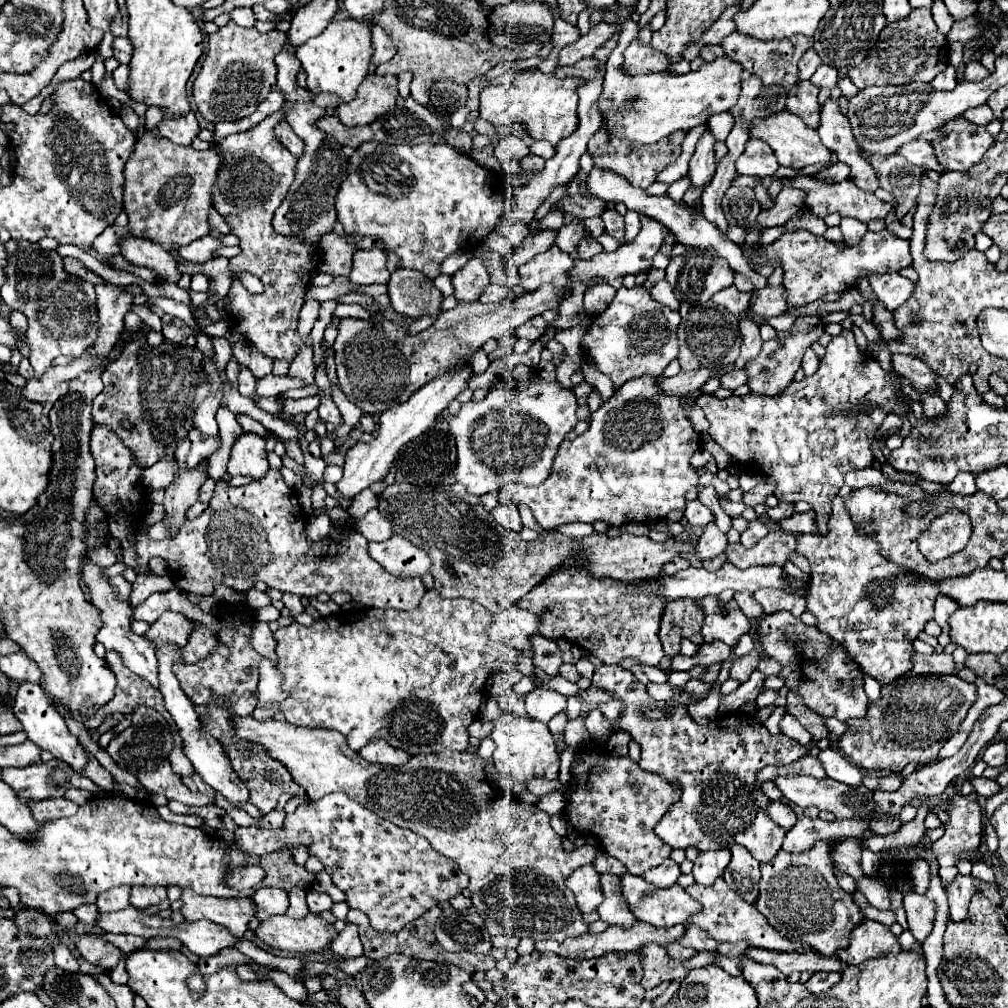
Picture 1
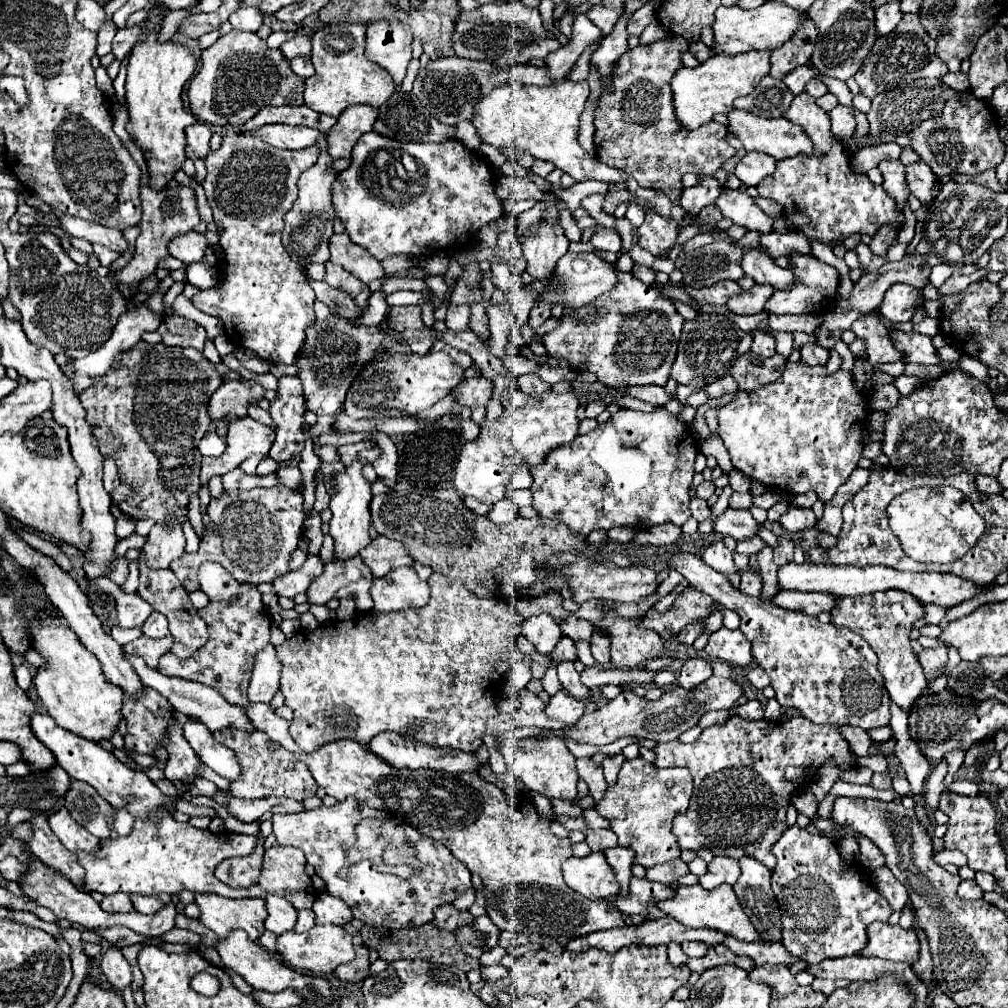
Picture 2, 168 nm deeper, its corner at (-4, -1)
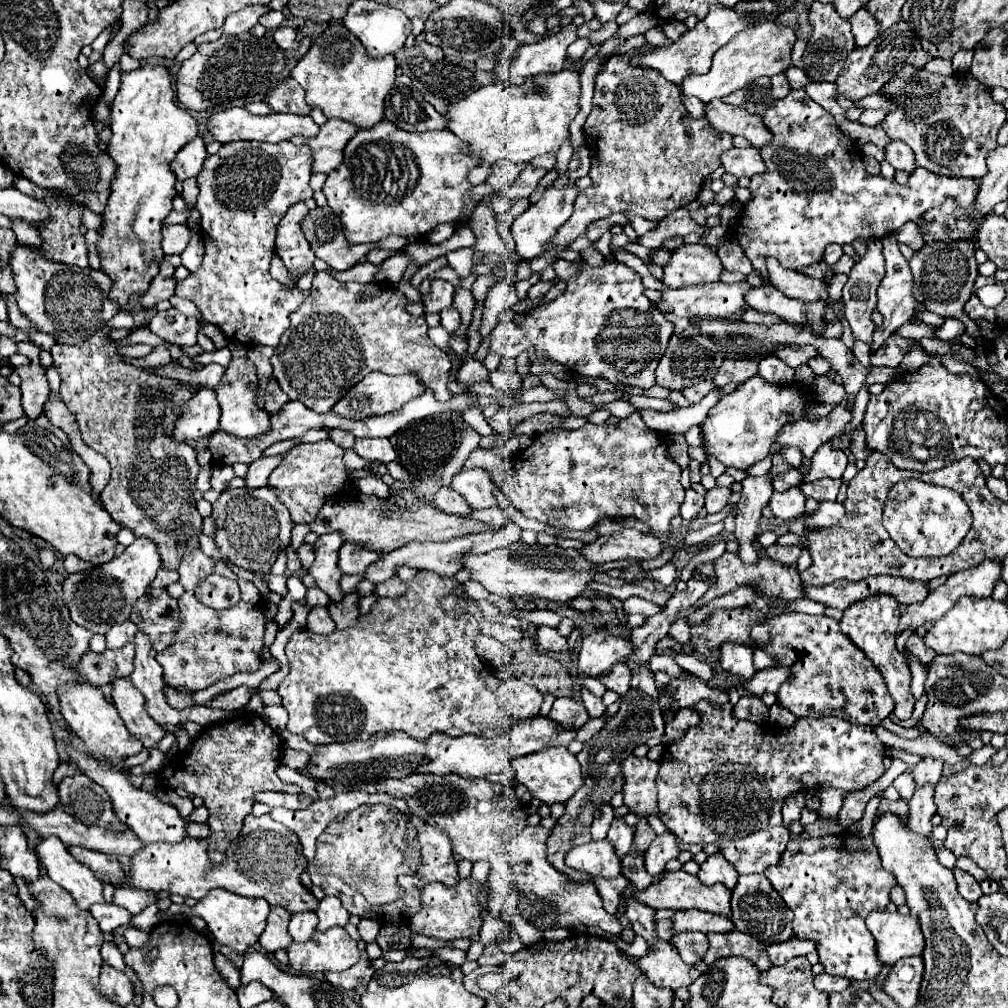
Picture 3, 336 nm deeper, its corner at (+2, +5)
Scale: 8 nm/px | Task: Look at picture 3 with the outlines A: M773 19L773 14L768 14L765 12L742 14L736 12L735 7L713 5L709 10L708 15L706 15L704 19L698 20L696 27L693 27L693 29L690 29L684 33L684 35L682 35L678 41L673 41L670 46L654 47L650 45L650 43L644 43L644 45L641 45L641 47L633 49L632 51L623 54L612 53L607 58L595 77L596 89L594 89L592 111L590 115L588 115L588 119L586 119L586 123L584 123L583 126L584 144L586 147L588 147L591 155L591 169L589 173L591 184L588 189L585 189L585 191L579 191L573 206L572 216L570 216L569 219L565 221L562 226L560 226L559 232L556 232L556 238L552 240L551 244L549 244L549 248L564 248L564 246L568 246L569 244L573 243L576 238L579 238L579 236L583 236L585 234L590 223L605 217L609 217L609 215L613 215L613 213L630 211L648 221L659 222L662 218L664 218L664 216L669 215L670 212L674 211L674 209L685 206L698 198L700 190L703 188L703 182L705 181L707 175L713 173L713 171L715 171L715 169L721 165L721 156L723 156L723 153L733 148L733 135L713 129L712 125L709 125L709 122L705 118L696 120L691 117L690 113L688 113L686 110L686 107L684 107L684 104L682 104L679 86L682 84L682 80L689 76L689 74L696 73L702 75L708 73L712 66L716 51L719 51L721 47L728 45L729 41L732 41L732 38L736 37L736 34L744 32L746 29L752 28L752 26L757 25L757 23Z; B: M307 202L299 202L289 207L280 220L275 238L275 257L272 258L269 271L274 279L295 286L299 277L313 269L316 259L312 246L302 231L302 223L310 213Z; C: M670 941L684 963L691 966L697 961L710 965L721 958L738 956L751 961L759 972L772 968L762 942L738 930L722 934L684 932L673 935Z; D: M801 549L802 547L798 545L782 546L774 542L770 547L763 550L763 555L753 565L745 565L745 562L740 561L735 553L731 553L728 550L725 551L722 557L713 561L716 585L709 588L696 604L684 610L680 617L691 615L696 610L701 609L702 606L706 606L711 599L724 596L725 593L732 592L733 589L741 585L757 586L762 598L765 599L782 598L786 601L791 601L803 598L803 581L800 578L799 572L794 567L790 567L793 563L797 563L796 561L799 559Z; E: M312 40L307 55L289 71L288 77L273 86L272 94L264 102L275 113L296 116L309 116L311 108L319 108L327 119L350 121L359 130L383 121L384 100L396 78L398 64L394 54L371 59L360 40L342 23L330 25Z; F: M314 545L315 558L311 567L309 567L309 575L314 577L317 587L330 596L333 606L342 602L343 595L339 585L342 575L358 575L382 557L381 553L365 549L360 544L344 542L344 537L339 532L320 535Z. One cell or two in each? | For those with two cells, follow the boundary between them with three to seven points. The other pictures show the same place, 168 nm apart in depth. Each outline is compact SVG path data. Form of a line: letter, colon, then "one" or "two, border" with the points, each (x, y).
A: two, border (653, 47), (637, 54), (631, 62), (635, 65), (654, 68), (678, 86)
B: two, border (275, 254), (292, 275), (299, 276)
C: two, border (707, 934), (707, 948), (702, 958), (703, 961)
D: two, border (763, 555), (767, 555), (781, 564), (789, 566)
E: two, border (288, 76), (291, 76), (304, 91), (304, 99), (311, 107)
F: two, border (344, 542), (337, 550), (337, 563), (343, 573)

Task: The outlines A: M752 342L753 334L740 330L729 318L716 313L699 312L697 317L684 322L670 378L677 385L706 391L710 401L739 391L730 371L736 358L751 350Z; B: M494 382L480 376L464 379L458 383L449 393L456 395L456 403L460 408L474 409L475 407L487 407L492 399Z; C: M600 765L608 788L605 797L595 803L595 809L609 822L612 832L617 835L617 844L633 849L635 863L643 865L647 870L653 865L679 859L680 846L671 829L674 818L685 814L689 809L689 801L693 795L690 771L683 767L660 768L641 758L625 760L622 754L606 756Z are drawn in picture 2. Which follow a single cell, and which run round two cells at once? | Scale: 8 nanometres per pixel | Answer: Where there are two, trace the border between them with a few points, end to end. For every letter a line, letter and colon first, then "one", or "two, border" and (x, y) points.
A: two, border (729, 374), (713, 380), (702, 389)
B: one
C: two, border (625, 760), (620, 765), (616, 781), (608, 786)

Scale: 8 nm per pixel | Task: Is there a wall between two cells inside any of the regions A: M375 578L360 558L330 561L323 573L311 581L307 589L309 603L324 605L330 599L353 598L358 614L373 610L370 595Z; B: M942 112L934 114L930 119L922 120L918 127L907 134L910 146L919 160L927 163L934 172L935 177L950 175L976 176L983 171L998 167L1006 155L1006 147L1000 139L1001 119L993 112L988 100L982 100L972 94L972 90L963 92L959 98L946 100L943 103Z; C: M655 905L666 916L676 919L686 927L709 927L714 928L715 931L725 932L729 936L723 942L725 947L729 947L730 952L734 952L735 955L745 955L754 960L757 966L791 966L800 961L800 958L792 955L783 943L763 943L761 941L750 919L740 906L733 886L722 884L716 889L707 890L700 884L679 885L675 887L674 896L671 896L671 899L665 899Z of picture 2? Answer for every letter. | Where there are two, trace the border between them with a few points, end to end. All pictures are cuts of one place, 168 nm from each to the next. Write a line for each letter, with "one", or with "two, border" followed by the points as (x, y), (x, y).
A: one
B: one
C: two, border (729, 936), (746, 941), (760, 941)

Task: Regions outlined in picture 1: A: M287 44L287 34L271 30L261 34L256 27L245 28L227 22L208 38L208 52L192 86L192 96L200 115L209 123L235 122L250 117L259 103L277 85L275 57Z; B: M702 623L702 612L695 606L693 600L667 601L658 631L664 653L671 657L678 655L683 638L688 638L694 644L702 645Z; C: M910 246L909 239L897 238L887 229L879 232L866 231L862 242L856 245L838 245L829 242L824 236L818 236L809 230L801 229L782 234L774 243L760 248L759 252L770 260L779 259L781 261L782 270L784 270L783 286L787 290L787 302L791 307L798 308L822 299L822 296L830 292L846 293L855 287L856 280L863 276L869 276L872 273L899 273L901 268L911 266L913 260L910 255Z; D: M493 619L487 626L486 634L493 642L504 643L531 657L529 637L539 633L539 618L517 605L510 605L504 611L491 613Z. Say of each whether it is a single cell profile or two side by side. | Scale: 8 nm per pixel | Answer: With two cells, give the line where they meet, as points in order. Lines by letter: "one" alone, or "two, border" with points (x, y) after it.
A: one
B: one
C: one
D: one

